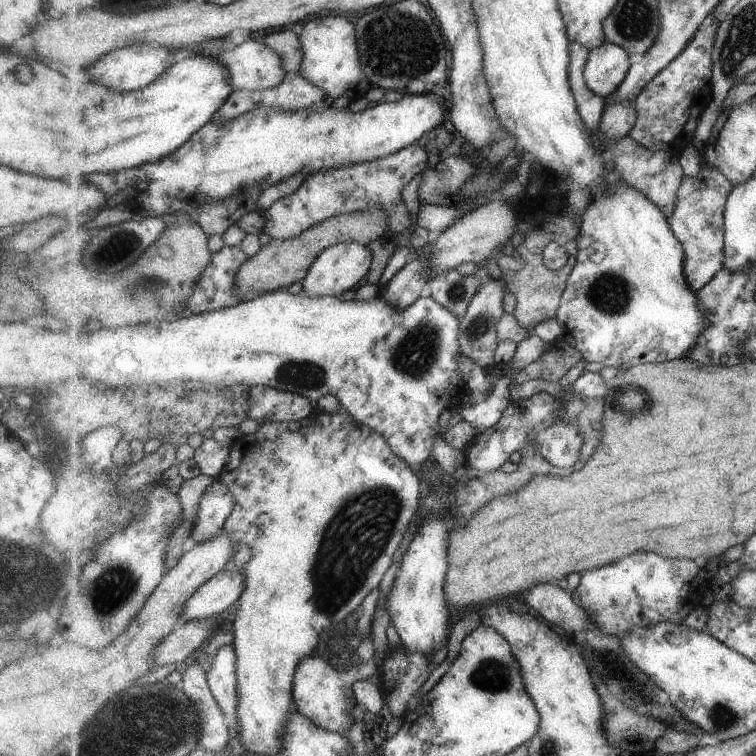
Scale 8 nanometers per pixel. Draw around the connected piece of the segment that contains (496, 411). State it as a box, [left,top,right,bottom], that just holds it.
[458,373,512,434]

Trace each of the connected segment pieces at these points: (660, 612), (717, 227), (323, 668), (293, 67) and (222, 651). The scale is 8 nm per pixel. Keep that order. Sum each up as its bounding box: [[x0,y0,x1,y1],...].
[[571,552,701,637],[669,166,734,293],[294,656,379,735],[265,27,304,72],[207,645,240,747]]

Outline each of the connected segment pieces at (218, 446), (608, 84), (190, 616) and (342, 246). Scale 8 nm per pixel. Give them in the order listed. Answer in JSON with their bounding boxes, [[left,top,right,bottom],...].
[[194,438,230,479],[585,40,636,98],[183,568,247,621],[302,243,373,297]]

